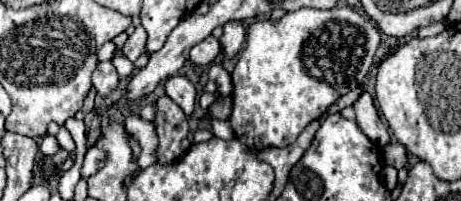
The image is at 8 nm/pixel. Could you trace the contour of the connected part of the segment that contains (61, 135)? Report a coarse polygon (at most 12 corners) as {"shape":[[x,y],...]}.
{"shape":[[60,127],[54,137],[62,149],[76,157],[76,145],[66,127]]}

